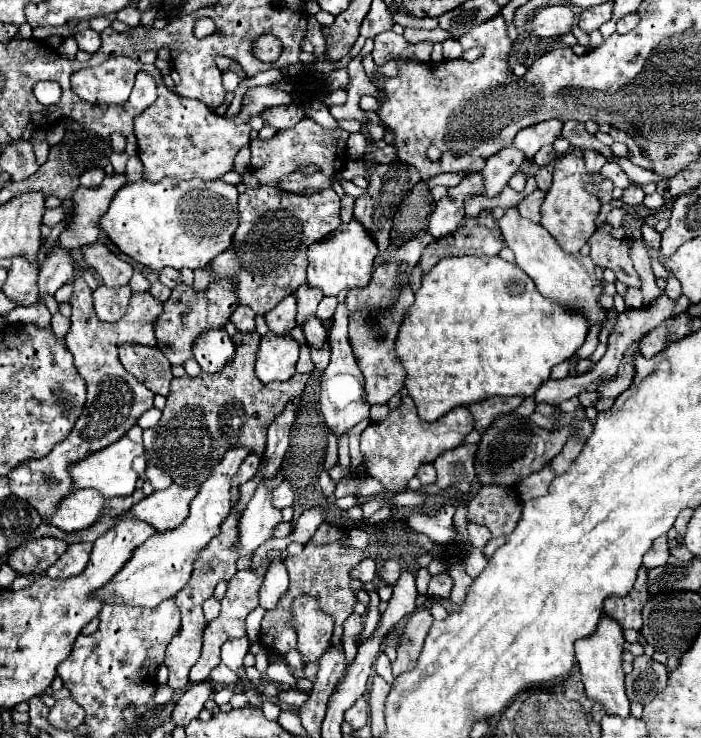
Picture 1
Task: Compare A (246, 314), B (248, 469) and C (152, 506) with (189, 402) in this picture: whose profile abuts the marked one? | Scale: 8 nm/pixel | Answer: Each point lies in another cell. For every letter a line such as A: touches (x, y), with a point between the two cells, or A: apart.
A: touches (246, 332)
B: touches (256, 454)
C: touches (185, 485)

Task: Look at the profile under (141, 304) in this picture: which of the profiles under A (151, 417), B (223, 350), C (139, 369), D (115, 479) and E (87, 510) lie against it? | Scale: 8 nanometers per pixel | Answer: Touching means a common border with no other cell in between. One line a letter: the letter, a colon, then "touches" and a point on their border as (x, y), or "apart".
A: touches (141, 415)
B: apart
C: touches (127, 370)
D: touches (86, 456)
E: touches (59, 502)

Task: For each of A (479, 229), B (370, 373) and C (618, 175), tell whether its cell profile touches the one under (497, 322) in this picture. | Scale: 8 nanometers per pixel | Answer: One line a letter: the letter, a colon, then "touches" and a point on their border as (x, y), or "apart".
A: touches (460, 256)
B: touches (396, 338)
C: apart

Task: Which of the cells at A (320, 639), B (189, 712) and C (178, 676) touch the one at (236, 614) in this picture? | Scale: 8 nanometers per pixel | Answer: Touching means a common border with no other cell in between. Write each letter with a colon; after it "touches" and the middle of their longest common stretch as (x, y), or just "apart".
A: apart
B: touches (199, 682)
C: touches (199, 654)

